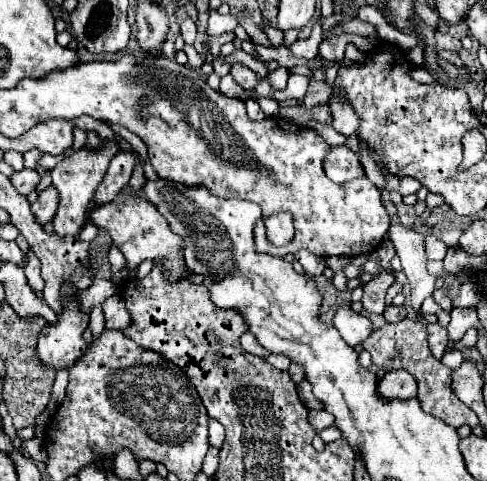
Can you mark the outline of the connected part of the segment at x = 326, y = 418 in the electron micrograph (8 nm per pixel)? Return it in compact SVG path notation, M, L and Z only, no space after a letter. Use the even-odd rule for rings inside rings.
M309 411L309 423L319 433L321 429L333 425L333 415L329 415L327 411Z

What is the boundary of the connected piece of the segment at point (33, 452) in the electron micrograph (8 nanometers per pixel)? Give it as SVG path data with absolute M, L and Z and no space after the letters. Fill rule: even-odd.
M37 437L28 440L22 439L22 446L31 459L39 462L47 461L47 452L44 450L42 439Z

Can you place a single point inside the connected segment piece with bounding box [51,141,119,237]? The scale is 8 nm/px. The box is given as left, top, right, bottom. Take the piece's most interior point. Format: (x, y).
(76, 178)

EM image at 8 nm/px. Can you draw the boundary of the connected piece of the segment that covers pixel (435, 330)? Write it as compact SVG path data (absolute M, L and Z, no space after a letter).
M427 323L427 329L429 329L429 349L435 355L435 359L441 359L443 353L449 349L447 329L441 327L439 323Z

